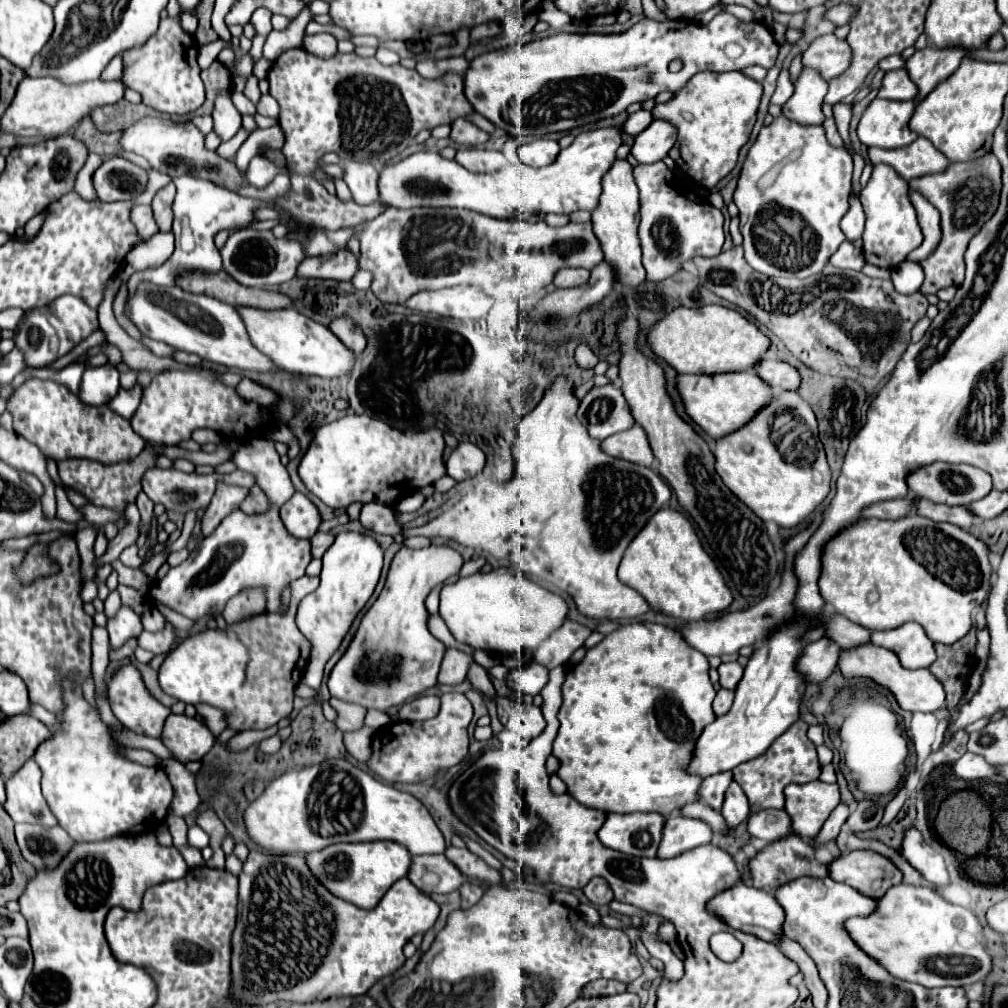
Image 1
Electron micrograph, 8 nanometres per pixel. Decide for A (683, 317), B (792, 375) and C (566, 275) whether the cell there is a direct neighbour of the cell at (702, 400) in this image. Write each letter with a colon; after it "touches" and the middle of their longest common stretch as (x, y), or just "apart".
A: touches (717, 373)
B: touches (765, 381)
C: apart

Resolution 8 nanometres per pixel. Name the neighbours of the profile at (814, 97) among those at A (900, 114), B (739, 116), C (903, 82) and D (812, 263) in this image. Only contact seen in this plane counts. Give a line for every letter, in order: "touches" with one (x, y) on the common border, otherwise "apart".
A: apart
B: apart
C: apart
D: touches (799, 122)

